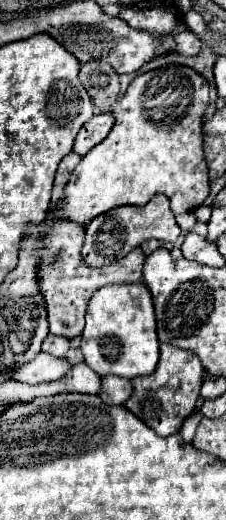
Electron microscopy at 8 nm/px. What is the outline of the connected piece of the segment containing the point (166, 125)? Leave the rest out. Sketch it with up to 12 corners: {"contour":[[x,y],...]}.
{"contour":[[138,75],[54,217],[86,227],[156,193],[210,195],[206,79]]}

